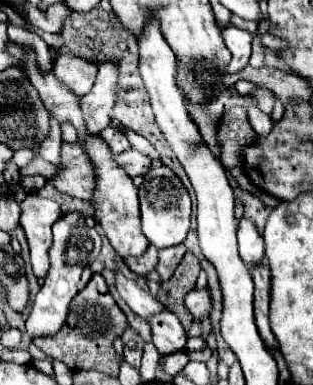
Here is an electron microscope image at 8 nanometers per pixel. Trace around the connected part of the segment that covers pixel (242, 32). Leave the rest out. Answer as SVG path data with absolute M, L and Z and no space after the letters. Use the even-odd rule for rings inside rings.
M227 26L227 28L223 28L223 38L225 38L225 46L233 54L233 58L231 58L227 68L229 68L229 72L237 72L249 62L253 34L249 30L245 30L245 28Z

